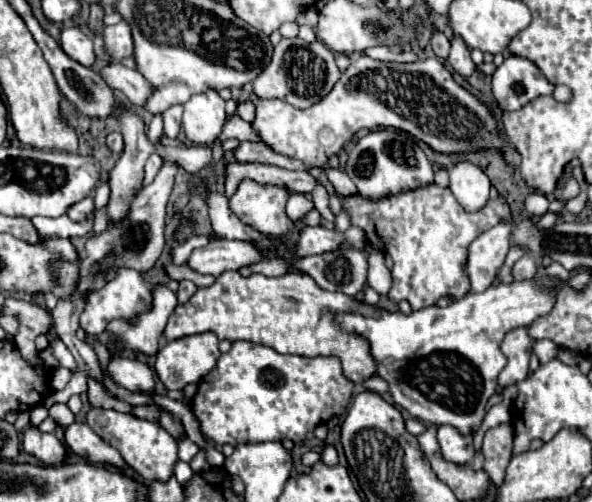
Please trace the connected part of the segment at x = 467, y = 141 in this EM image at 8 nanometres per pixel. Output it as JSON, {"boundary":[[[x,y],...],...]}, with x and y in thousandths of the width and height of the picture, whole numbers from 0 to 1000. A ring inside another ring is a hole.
{"boundary":[[[611,108],[578,147],[561,183],[517,219],[500,219],[480,199],[436,195],[429,207],[429,255],[439,263],[449,291],[463,303],[497,311],[520,331],[547,331],[554,315],[571,307],[611,255],[682,259],[720,283],[740,307],[838,299],[865,335],[875,335],[882,323],[875,299],[845,275],[841,239],[828,215],[787,175],[770,167],[740,116],[672,127],[628,120]]]}

